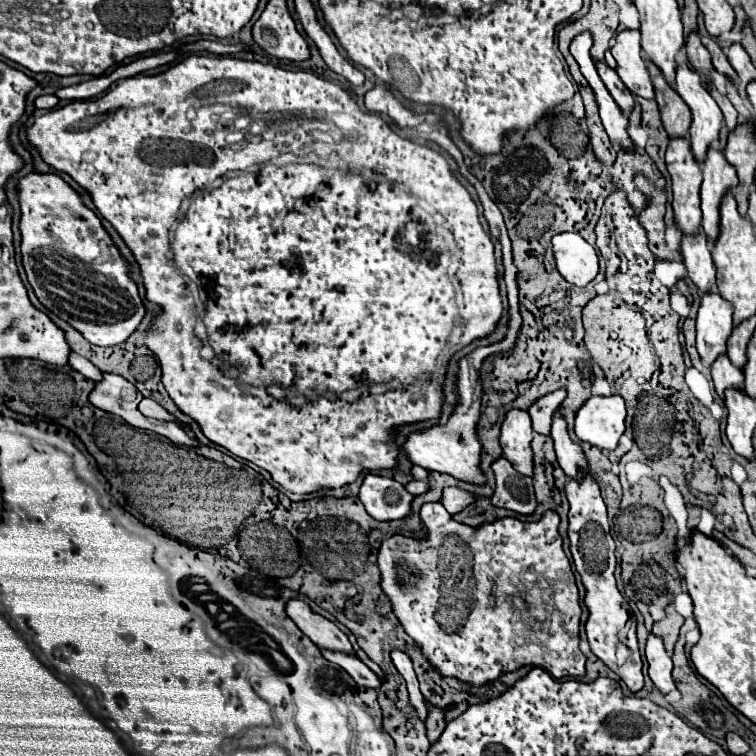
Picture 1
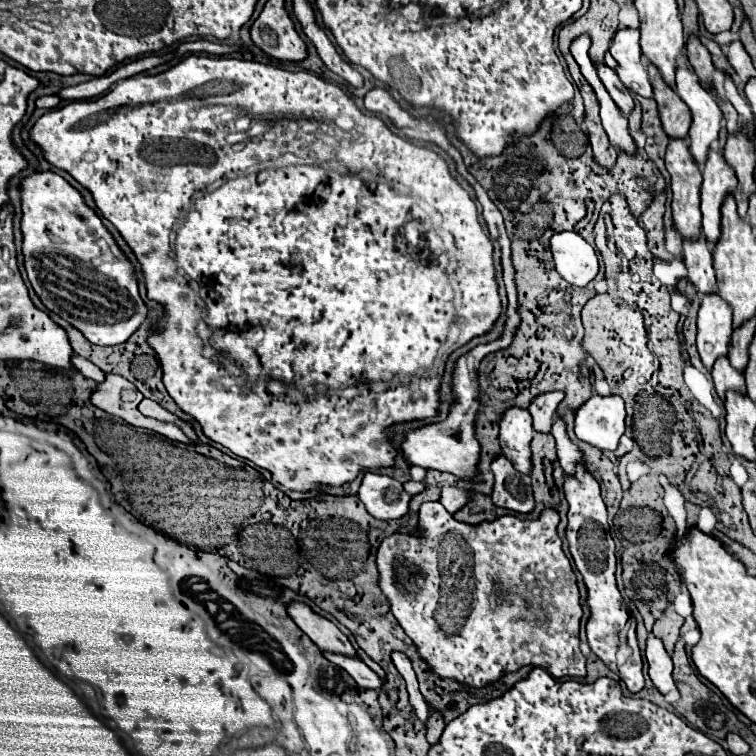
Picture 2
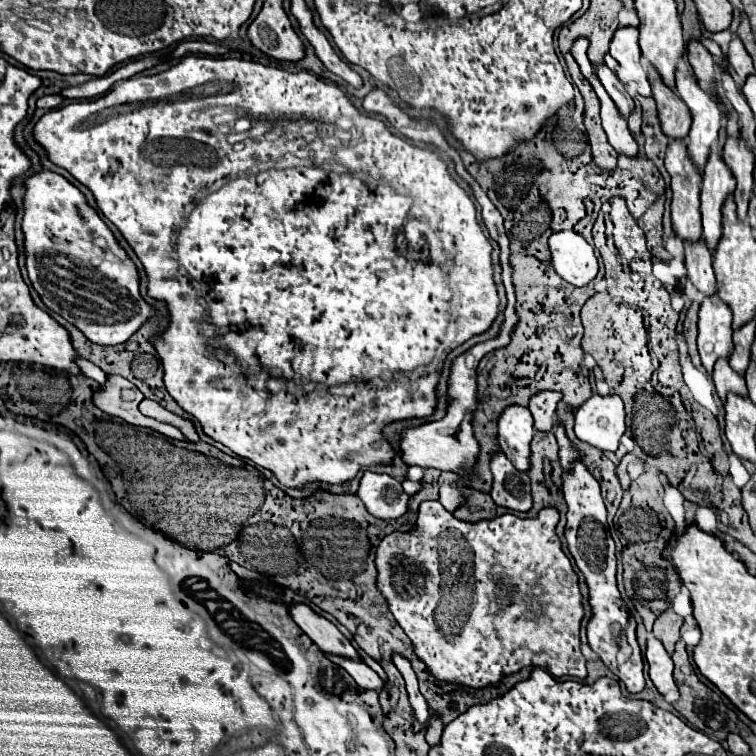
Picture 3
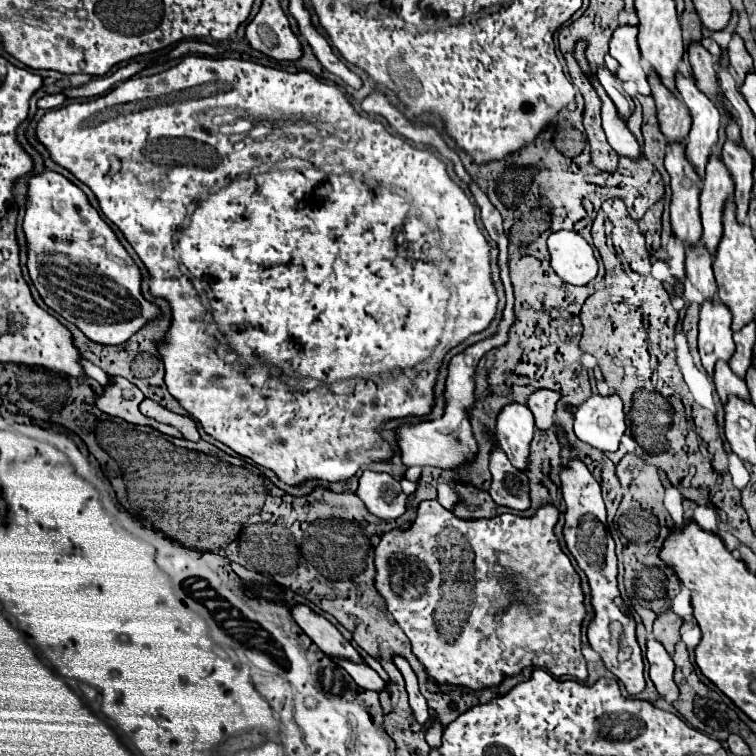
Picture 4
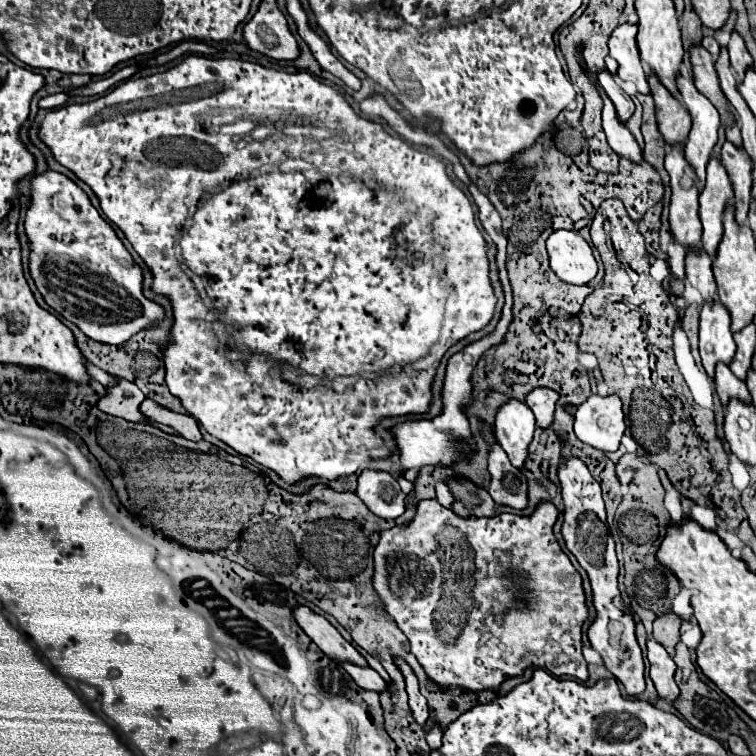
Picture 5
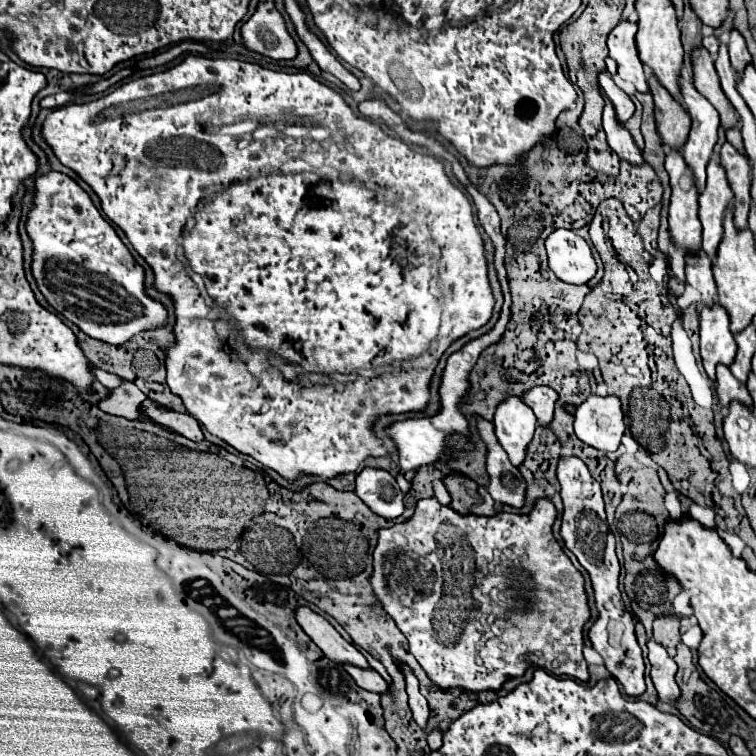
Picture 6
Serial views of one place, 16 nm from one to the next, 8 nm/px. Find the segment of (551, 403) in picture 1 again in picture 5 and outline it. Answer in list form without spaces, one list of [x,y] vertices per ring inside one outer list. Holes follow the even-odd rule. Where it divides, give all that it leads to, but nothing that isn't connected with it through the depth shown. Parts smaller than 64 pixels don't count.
[[[538,386],[526,394],[524,402],[534,412],[536,424],[540,428],[548,428],[552,424],[556,400],[558,400],[558,392],[554,392],[552,388],[544,388],[544,386]]]

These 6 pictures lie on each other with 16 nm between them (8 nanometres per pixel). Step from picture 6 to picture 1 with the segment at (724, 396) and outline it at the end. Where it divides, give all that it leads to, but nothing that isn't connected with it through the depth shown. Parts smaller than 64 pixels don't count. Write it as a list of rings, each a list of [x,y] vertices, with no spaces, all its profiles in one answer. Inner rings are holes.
[[[720,356],[714,364],[712,364],[712,380],[714,380],[714,388],[716,388],[716,394],[720,398],[724,398],[724,392],[728,388],[740,388],[744,392],[744,374],[734,368],[728,360],[728,356]]]

